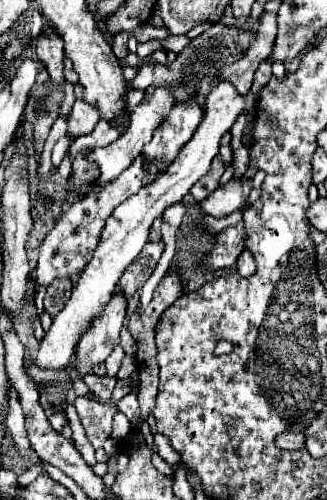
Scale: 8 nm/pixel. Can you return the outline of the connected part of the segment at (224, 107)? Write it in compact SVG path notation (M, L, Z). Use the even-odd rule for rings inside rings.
M218 77L218 83L212 85L212 89L206 97L206 115L204 115L202 123L198 125L192 141L188 141L188 145L184 145L184 149L176 155L176 161L172 161L172 165L168 165L168 169L154 183L146 185L136 195L132 195L128 201L118 205L116 211L112 213L112 217L106 221L100 243L96 247L96 251L92 253L88 265L80 273L70 301L54 317L52 327L46 331L46 335L40 343L40 351L38 351L38 367L40 369L64 369L68 365L68 361L76 353L76 345L78 345L80 337L88 331L92 319L96 315L100 315L104 305L108 303L110 293L116 287L116 281L122 277L124 269L128 269L128 265L138 257L138 253L146 245L148 229L150 229L152 221L156 217L160 217L166 207L180 203L190 193L190 187L208 173L212 159L218 155L222 135L226 131L230 131L230 127L234 125L234 121L238 119L238 115L243 110L251 112L255 108L256 97L251 91L246 96L238 95L234 85L230 85L228 81Z

